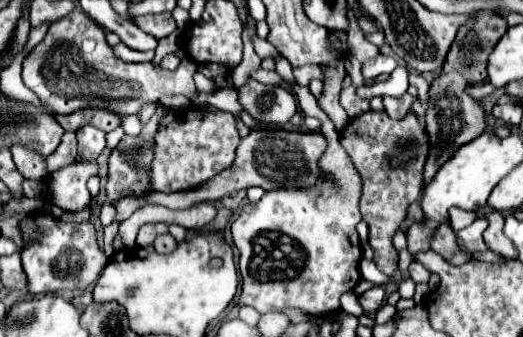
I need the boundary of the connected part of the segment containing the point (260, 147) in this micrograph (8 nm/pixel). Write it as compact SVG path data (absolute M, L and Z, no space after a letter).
M259 129L251 131L245 139L241 139L237 147L237 155L231 167L215 175L213 179L177 193L155 193L149 191L141 197L123 197L115 201L115 221L127 219L131 213L135 213L141 205L163 205L169 209L189 209L195 203L201 201L217 201L225 195L233 195L241 189L249 189L253 185L263 187L265 191L271 189L299 189L299 187L311 187L317 181L325 179L323 169L319 167L319 159L327 149L327 139L321 133L289 133L281 129Z

